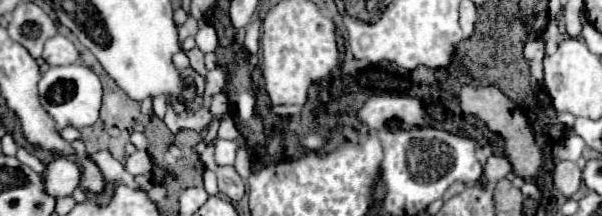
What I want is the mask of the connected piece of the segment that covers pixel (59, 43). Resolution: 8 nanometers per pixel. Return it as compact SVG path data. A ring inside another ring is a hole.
M57 33L55 37L51 37L45 43L43 59L51 67L55 67L55 65L69 65L69 63L77 63L79 61L79 51L75 49L75 45L67 37Z

